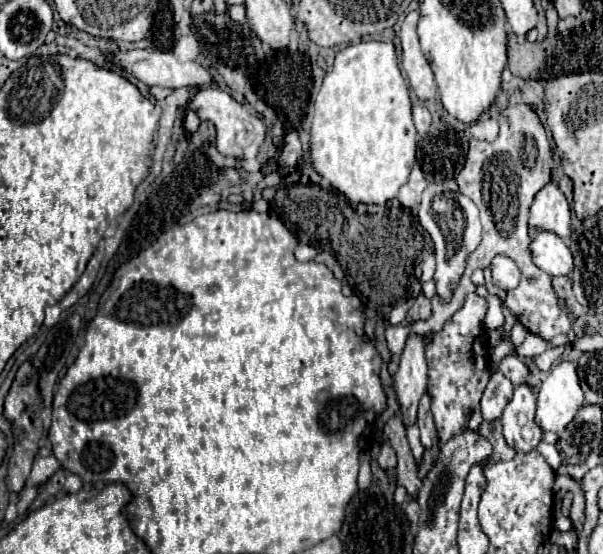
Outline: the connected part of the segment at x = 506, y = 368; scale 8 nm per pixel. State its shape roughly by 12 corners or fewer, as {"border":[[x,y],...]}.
{"border":[[518,356],[498,362],[500,372],[514,384],[528,380],[528,366]]}

